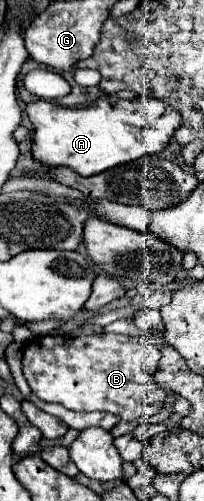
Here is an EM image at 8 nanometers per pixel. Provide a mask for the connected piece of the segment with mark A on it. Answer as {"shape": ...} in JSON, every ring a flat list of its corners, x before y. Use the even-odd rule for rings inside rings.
{"shape":[[103,96,93,104,97,106,63,108,49,100,27,104,25,112,33,122,35,160,43,166,69,166,81,176,93,176,147,154,163,152,175,130,181,128,181,114,157,98,119,100,117,96]]}

